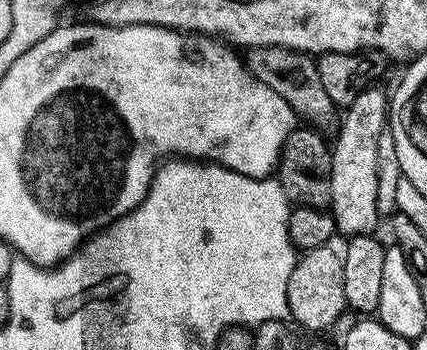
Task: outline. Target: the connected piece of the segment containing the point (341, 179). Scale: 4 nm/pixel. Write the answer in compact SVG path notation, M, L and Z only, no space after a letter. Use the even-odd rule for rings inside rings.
M379 87L361 91L361 95L346 106L331 145L331 204L329 212L335 216L335 228L340 234L371 235L381 224L377 211L377 143L389 125L389 97Z

